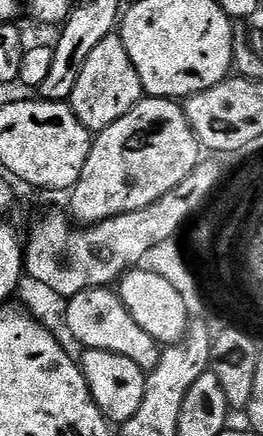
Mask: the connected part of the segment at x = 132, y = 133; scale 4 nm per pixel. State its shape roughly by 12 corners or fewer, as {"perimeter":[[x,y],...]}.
{"perimeter":[[175,99],[95,133],[67,197],[87,226],[142,210],[201,163]]}

